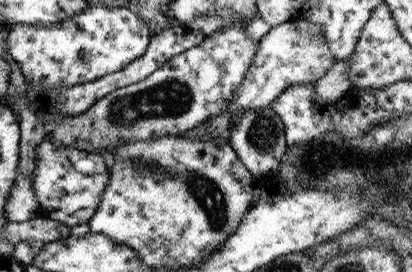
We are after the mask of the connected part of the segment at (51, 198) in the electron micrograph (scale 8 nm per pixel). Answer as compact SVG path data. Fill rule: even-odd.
M49 134L37 145L36 167L33 169L33 190L40 215L51 217L64 225L87 223L99 209L110 180L110 171L100 154L73 147L55 145Z

